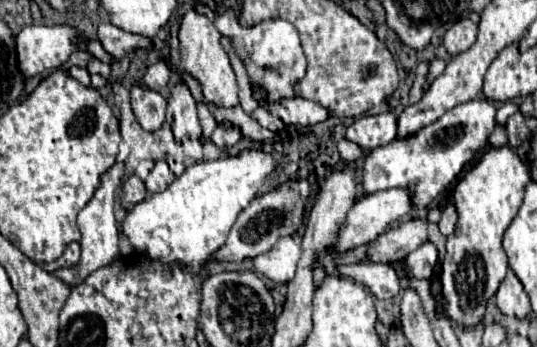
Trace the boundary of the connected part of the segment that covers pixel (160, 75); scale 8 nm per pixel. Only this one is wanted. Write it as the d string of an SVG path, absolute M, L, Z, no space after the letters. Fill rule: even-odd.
M164 60L148 66L148 70L144 74L144 84L156 92L160 92L168 84L168 80L170 80L170 68L166 66Z

